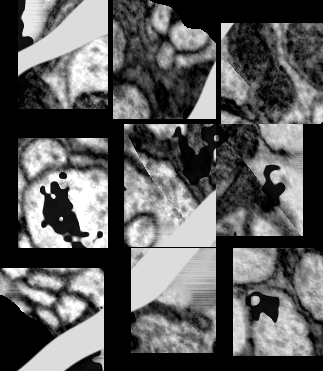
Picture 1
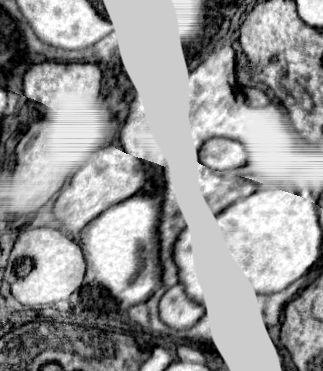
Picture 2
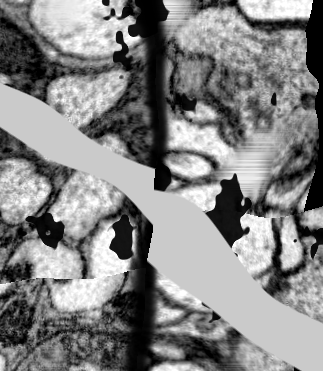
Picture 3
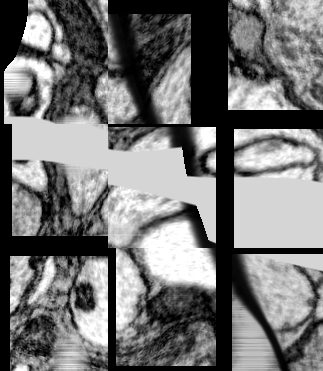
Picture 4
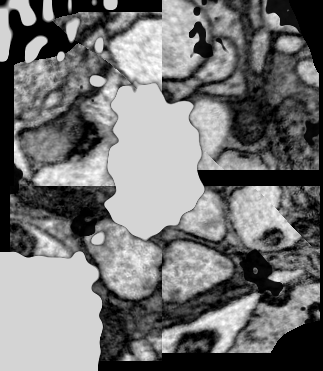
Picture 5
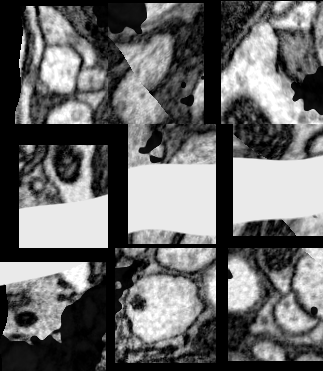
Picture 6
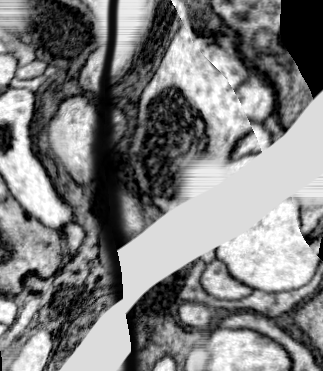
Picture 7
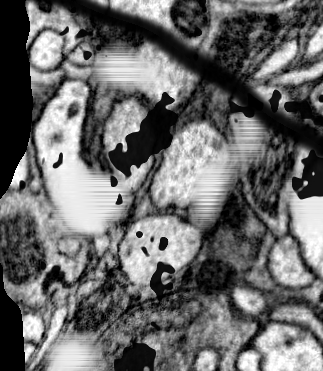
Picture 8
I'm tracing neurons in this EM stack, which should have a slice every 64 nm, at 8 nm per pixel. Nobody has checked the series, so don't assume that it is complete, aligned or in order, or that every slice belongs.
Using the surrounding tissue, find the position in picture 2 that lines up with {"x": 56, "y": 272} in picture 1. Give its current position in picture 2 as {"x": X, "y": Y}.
{"x": 307, "y": 208}

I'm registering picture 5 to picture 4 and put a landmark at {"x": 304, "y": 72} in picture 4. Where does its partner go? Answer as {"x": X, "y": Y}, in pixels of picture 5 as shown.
{"x": 69, "y": 83}

